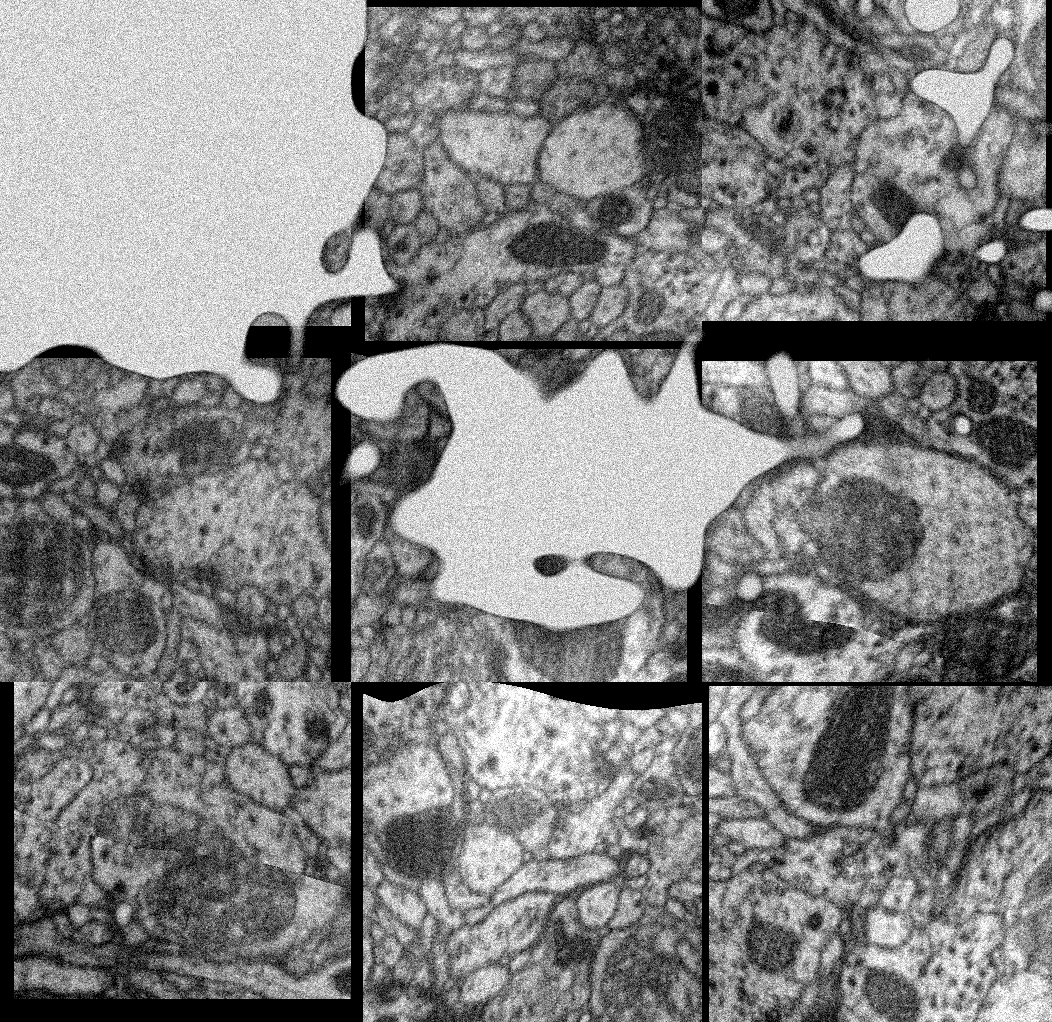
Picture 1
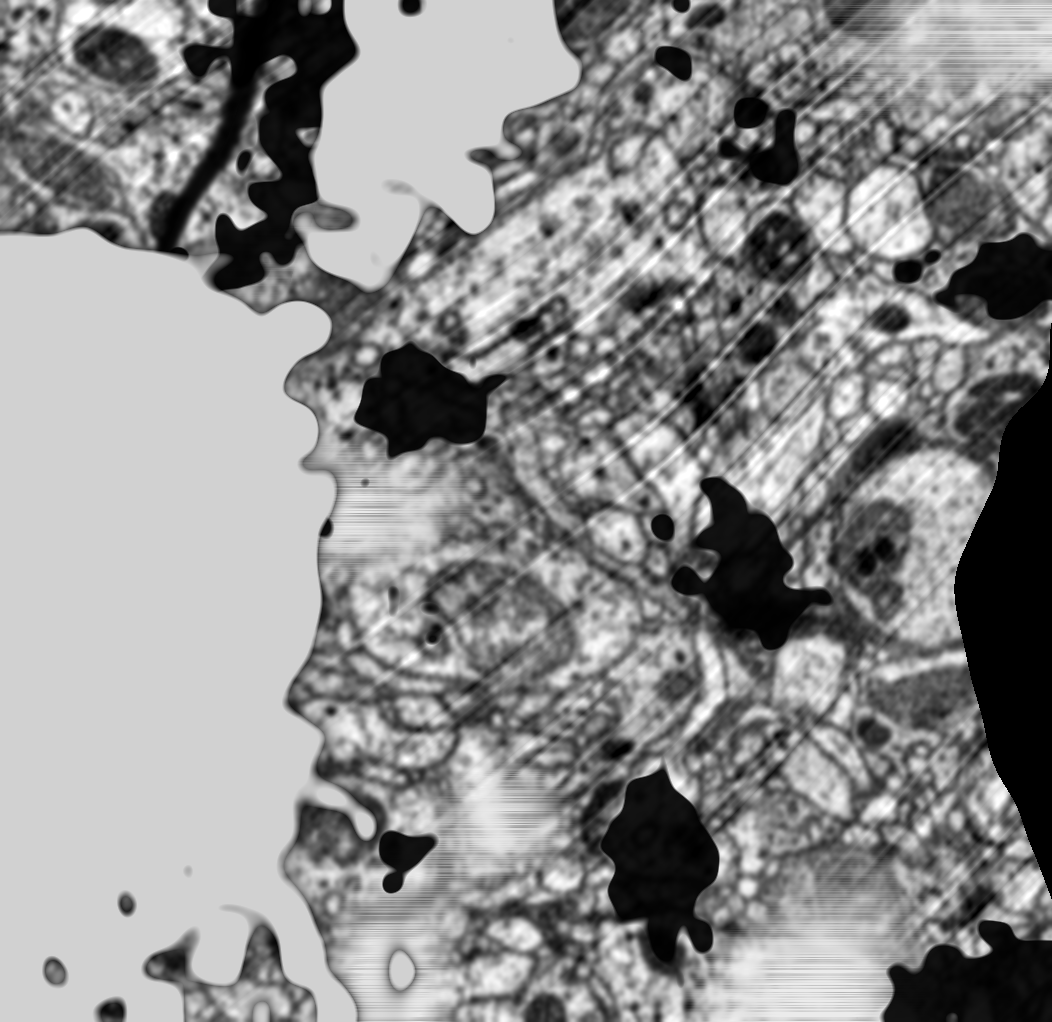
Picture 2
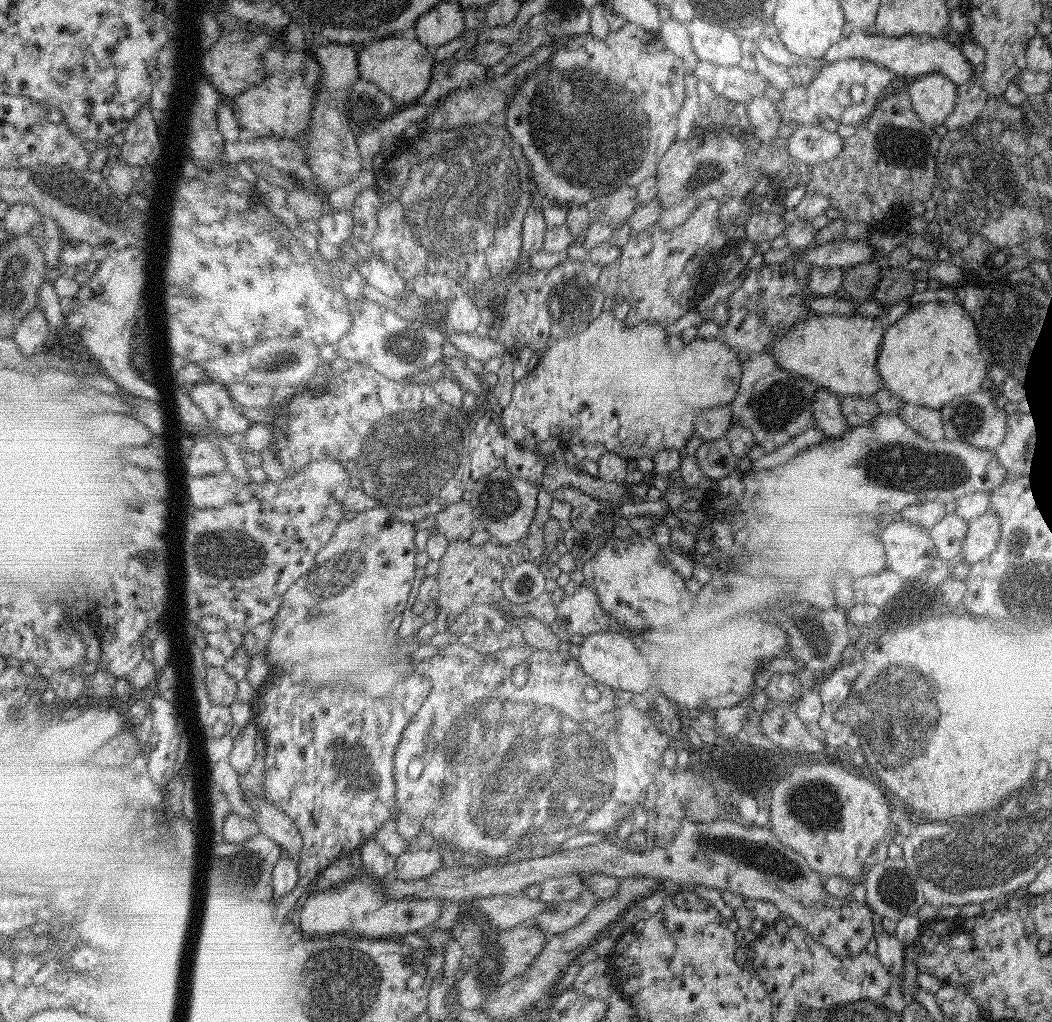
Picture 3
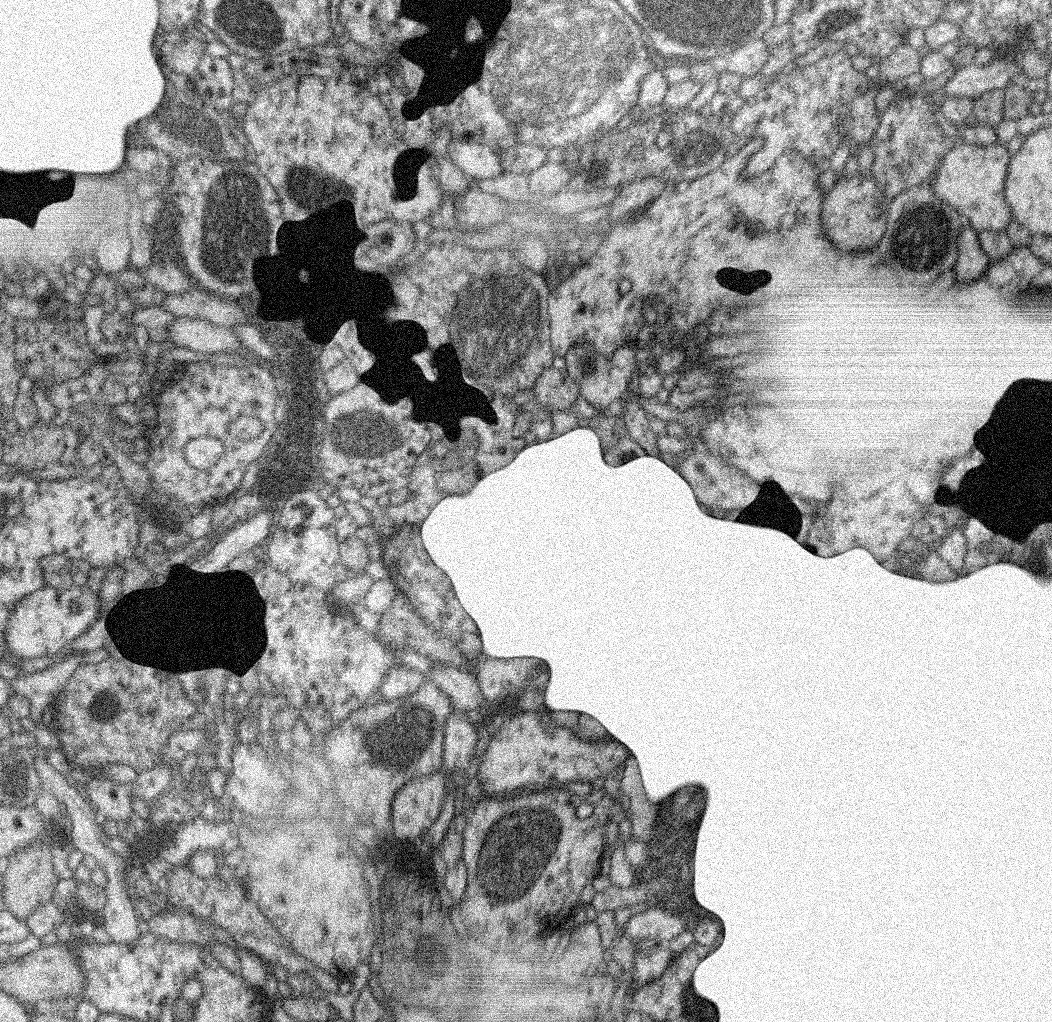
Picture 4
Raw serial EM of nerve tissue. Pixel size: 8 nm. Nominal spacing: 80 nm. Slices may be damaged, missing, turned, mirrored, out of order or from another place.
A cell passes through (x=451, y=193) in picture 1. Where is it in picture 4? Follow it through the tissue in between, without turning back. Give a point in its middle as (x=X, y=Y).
(x=921, y=237)

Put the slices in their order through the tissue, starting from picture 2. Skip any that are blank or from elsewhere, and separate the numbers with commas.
2, 4, 3, 1

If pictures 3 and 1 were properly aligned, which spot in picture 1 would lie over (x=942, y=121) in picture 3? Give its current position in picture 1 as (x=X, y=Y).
(x=609, y=925)

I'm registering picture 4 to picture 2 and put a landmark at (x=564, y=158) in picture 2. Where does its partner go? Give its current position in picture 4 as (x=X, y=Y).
(x=697, y=164)

